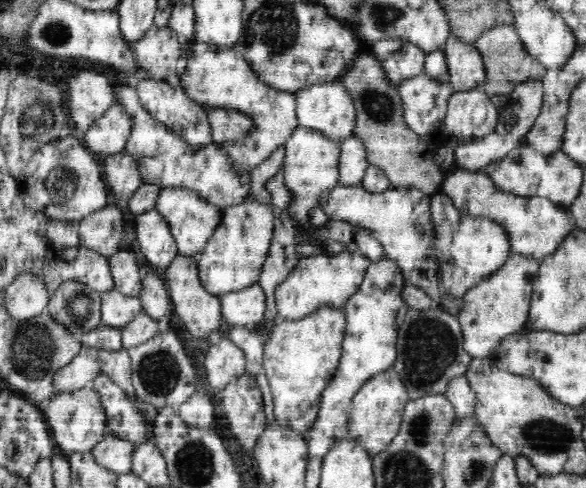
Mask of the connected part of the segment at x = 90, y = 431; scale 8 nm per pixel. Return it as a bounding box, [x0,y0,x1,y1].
[41,385,109,455]

